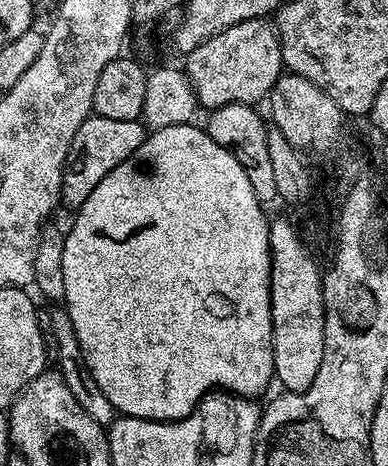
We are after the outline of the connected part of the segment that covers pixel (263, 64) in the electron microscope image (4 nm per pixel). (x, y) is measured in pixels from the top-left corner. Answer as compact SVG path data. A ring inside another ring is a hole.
M253 17L247 21L236 23L227 29L212 34L204 43L200 43L192 52L185 54L184 72L194 93L198 96L198 104L203 110L219 109L228 103L244 103L257 106L258 100L265 98L279 77L283 76L282 48L278 42L278 30L269 20Z

